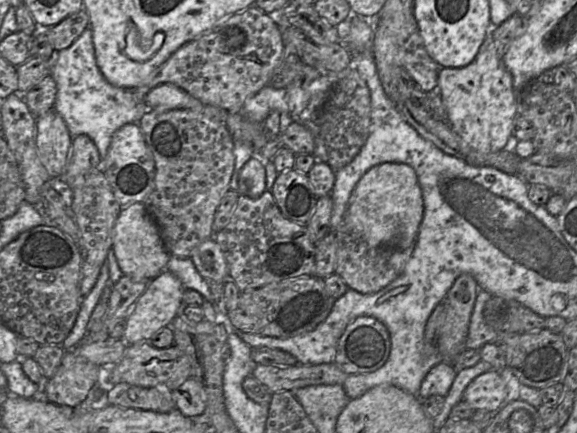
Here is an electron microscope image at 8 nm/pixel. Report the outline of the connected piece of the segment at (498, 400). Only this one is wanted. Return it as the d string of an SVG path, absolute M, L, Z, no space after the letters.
M492 369L474 378L466 387L463 399L475 410L498 411L507 396L507 384L499 374Z

